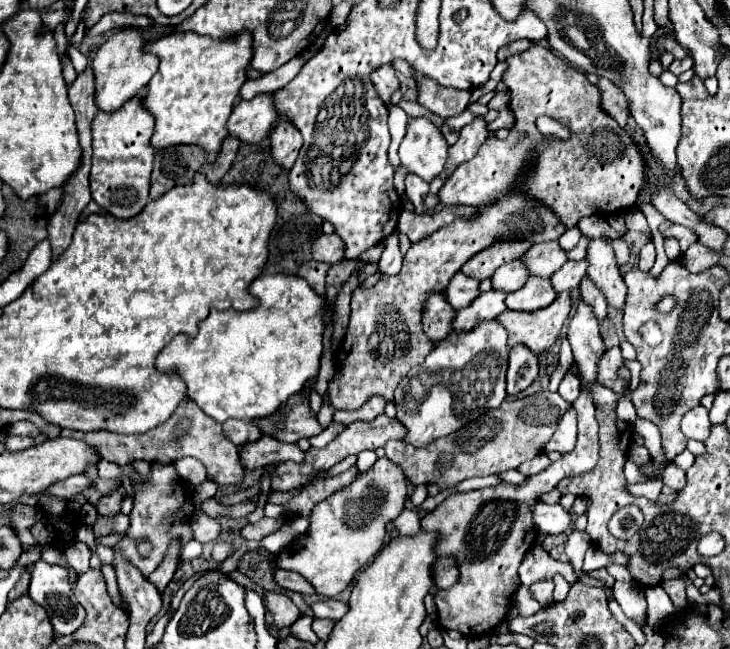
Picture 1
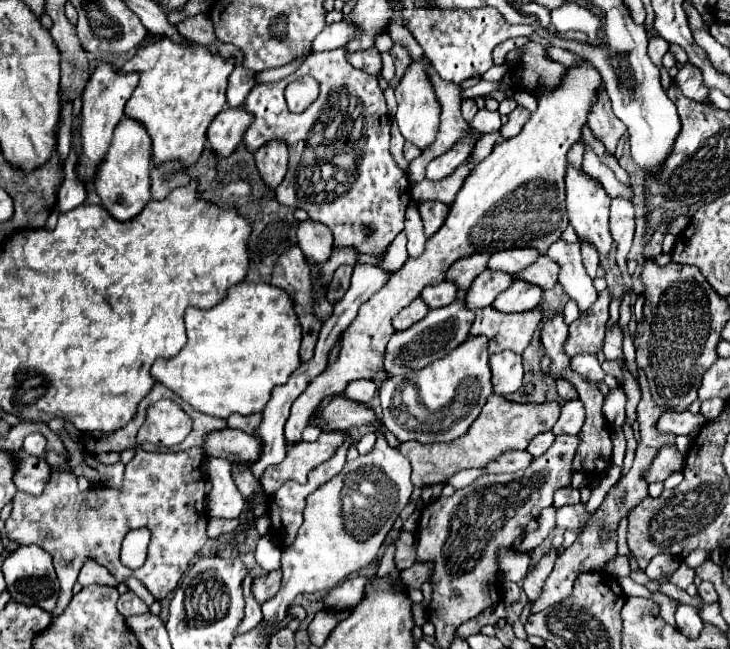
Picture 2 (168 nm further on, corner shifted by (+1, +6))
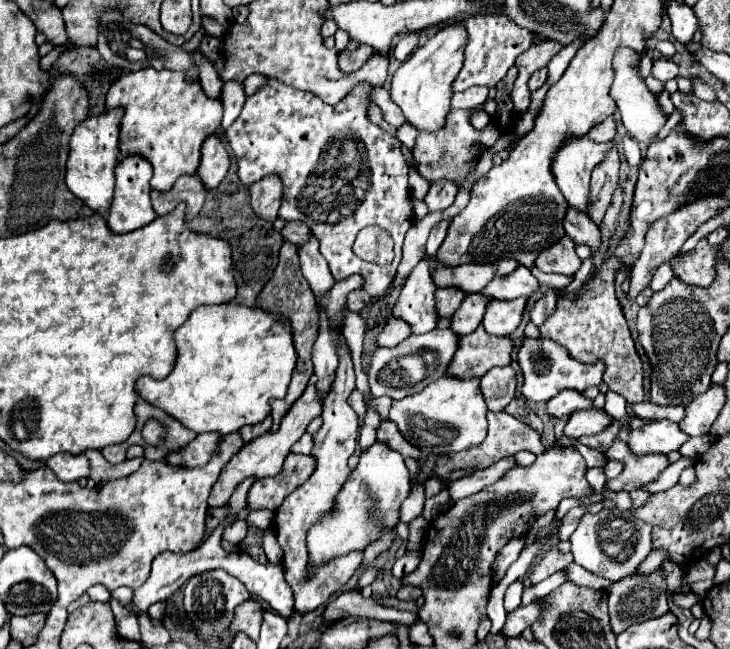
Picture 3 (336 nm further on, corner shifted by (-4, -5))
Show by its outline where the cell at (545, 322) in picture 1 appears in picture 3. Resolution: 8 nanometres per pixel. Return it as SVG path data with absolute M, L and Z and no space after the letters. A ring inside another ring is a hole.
M478 326L472 334L460 338L460 348L452 360L448 374L458 378L484 376L494 366L508 366L512 362L512 350L516 348L514 340L506 336L492 336Z

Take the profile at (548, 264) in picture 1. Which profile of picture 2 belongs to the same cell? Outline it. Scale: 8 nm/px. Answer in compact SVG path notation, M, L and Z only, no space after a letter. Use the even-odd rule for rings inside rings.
M507 249L503 253L493 253L489 257L487 269L503 271L503 273L519 273L523 267L531 265L539 257L537 249Z

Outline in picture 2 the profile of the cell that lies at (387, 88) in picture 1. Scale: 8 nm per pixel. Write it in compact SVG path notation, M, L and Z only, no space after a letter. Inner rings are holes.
M371 47L367 51L351 53L349 61L351 61L351 65L355 65L357 69L363 69L369 75L377 75L381 71L381 57L379 57L379 51L375 47Z

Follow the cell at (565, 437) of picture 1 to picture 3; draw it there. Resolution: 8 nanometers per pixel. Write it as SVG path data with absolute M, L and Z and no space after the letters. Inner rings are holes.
M576 410L568 418L568 422L564 426L564 434L572 436L572 438L598 434L610 424L610 420L612 418L604 410Z

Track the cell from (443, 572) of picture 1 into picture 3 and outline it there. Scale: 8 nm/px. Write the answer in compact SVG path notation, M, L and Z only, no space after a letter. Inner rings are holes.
M402 586L402 588L398 590L398 594L396 594L398 600L418 600L420 596L422 596L422 592L420 592L420 588L416 588L416 586Z

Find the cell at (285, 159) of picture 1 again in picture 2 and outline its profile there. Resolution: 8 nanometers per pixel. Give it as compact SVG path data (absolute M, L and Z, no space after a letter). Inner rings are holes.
M271 141L255 153L255 165L259 169L259 177L269 189L277 189L277 185L283 181L287 173L287 163L289 163L289 149L283 141Z

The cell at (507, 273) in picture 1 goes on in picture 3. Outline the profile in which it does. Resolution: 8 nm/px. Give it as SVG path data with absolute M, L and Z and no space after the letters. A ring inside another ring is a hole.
M480 292L468 294L466 300L462 302L462 306L452 316L452 326L450 328L454 328L454 332L460 334L460 336L466 336L472 330L476 330L478 324L482 322L482 318L484 318L488 302L490 302L490 298L480 294Z

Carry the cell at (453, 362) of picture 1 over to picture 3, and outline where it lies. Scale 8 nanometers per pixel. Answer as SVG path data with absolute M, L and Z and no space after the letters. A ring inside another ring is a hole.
M442 376L440 380L428 384L422 392L406 396L402 400L394 400L390 408L390 420L398 426L400 434L416 448L420 448L426 456L428 454L452 454L462 452L468 448L478 446L486 436L486 402L480 392L480 378L456 378L456 376Z

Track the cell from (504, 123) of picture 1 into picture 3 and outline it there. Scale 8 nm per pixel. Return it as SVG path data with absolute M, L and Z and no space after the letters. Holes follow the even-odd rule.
M450 110L448 116L448 124L440 130L440 132L418 132L416 138L416 146L414 146L414 160L418 164L418 172L422 174L422 178L426 178L428 182L440 180L440 178L448 178L448 180L456 180L458 184L466 178L466 174L474 168L472 166L472 144L474 142L482 142L488 146L494 146L500 138L500 132L494 124L488 124L484 130L474 130L474 126L470 124L470 116L474 114L474 110Z

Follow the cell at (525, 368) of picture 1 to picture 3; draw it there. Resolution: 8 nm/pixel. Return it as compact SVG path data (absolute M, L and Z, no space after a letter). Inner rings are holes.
M510 366L488 370L480 380L480 388L484 392L488 410L492 412L504 410L516 394L516 384L518 384L516 372Z

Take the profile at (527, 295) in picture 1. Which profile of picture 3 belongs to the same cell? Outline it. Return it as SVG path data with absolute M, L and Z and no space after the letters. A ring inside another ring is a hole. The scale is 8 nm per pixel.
M516 298L516 300L492 300L488 304L488 310L484 314L484 328L490 334L496 336L508 336L512 334L520 322L526 308L528 298Z

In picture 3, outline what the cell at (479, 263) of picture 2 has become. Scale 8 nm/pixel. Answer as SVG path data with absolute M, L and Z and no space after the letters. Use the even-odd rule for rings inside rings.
M448 286L448 288L438 288L436 290L436 306L438 306L438 312L442 318L446 316L452 316L460 304L464 302L466 298L466 292L462 292L460 288L454 288L454 286Z

